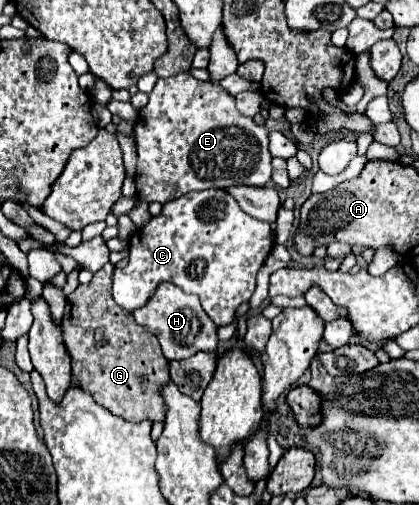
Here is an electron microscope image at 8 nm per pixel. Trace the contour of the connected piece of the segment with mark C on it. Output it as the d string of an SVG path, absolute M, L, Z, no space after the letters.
M226 190L184 194L166 202L162 212L130 238L128 264L114 272L114 300L132 312L148 302L160 282L172 282L186 294L196 294L216 326L226 326L234 320L236 308L254 294L256 274L272 246L270 224L242 212Z

